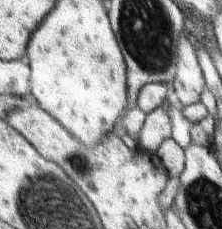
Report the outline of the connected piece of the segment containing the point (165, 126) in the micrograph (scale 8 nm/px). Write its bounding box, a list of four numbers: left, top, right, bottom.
[138,100,173,152]

